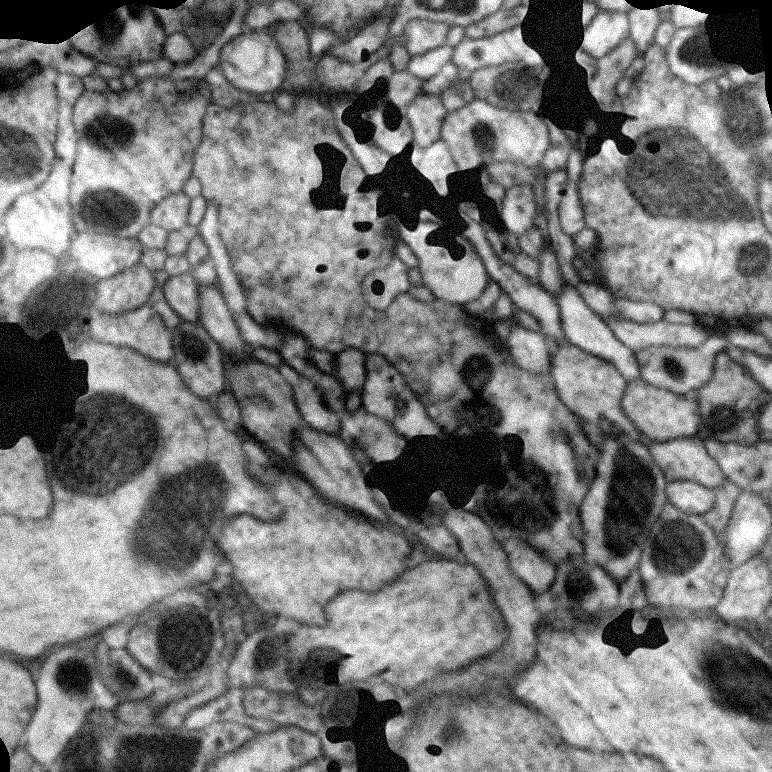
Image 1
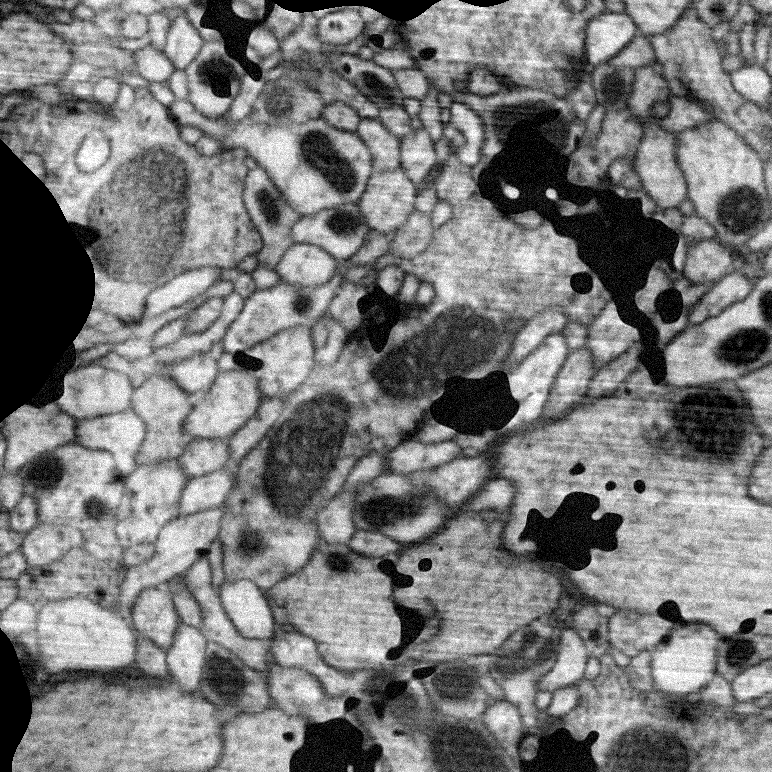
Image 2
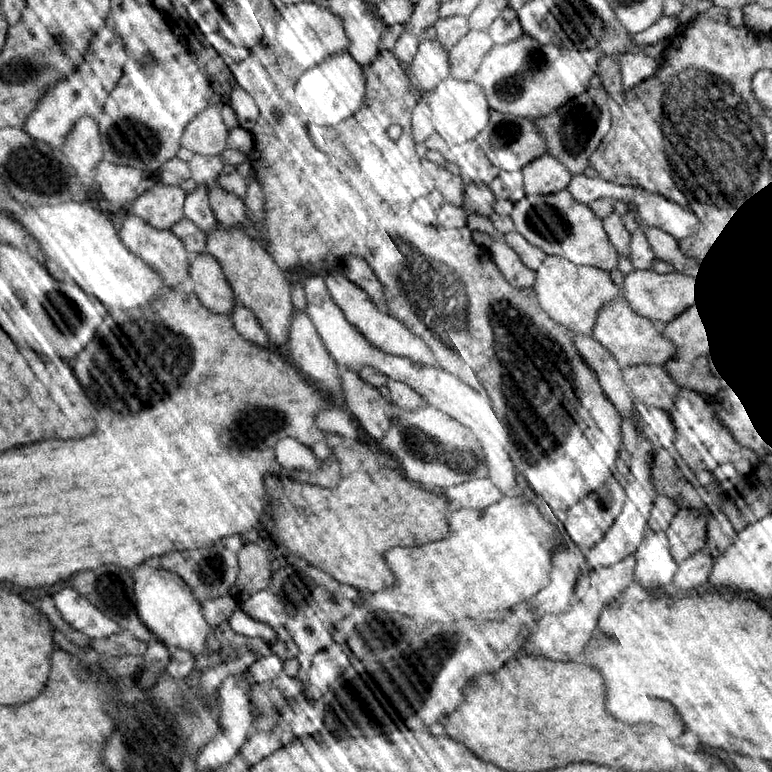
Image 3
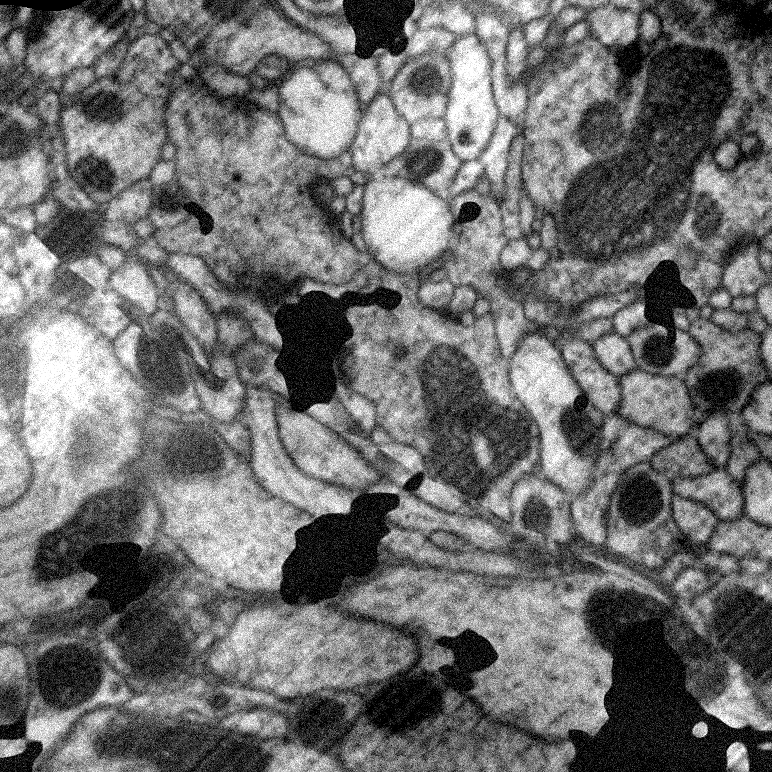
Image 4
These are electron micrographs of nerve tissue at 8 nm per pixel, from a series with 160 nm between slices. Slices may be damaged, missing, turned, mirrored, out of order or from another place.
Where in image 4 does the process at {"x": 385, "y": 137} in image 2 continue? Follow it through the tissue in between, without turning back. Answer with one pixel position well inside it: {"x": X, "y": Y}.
{"x": 365, "y": 71}

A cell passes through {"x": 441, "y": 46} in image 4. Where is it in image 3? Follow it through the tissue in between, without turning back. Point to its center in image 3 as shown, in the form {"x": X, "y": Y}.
{"x": 563, "y": 19}

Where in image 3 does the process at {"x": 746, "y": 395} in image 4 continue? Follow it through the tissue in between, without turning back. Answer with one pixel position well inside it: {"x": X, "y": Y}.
{"x": 696, "y": 333}

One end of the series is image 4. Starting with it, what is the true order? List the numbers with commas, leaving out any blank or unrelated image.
4, 1, 3, 2

